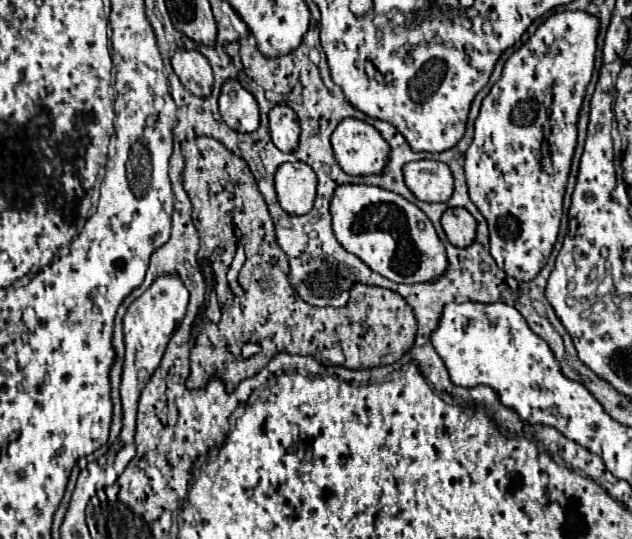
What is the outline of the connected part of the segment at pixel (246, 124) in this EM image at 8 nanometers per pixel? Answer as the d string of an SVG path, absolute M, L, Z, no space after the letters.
M226 81L220 93L220 115L224 123L238 133L254 133L260 125L256 99L242 89L238 81Z

